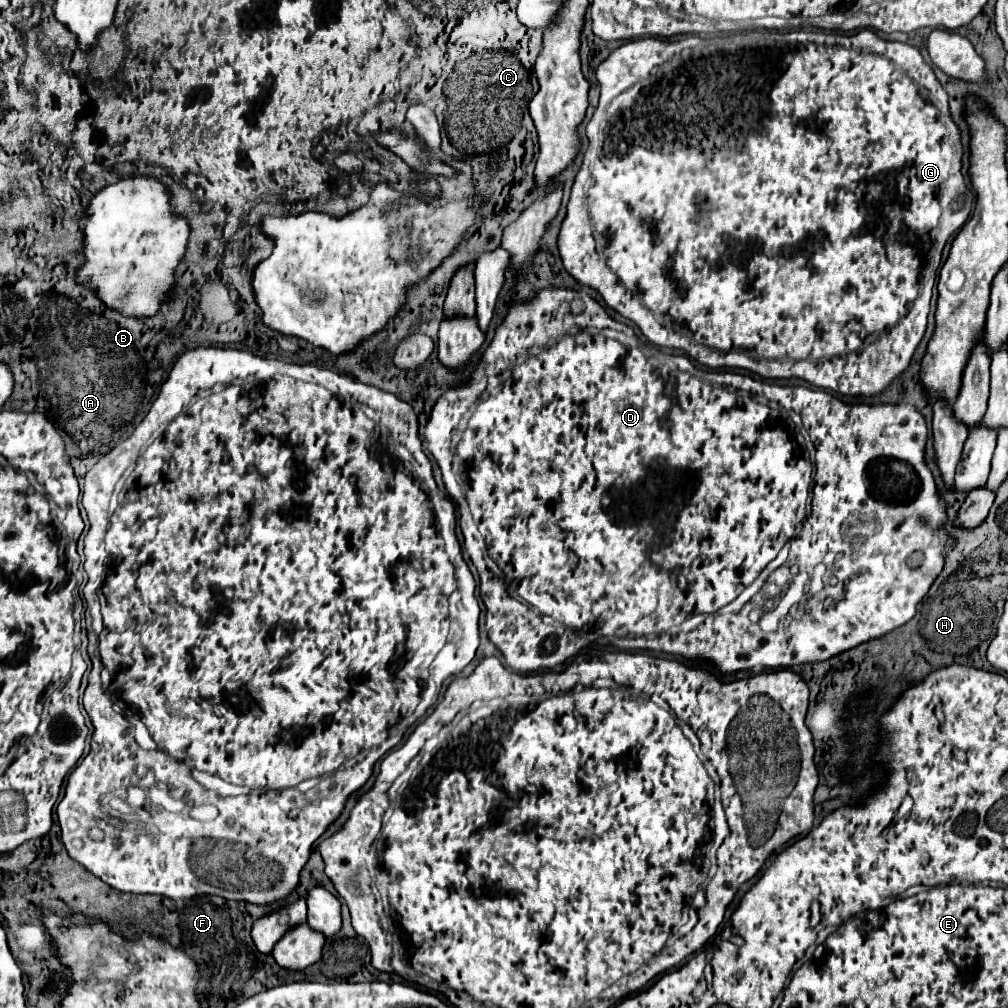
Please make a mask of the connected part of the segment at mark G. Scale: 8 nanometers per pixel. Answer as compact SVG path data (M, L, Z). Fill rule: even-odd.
M792 30L788 34L770 34L770 32L748 32L748 34L732 34L722 38L700 38L700 36L684 36L680 40L660 40L660 38L640 38L616 48L596 70L596 80L600 84L600 104L592 122L588 124L588 150L584 152L584 162L580 172L576 174L576 182L572 186L570 202L566 208L566 218L560 226L558 250L564 262L564 268L580 282L590 288L596 288L604 302L620 312L624 318L638 324L642 334L666 348L684 350L692 360L708 366L708 368L744 368L762 378L802 378L814 386L846 394L846 396L874 396L882 392L908 364L910 358L920 344L926 332L926 318L930 310L930 296L936 278L936 270L940 266L942 248L946 240L958 232L970 218L974 206L974 192L968 190L966 181L961 173L962 150L958 140L958 128L950 118L948 112L948 94L944 92L942 84L934 76L934 70L924 62L918 48L902 42L890 42L876 36L872 30L860 30L850 36L842 34L826 34L826 32L806 32L806 30ZM592 124L598 124L596 132L592 134Z

